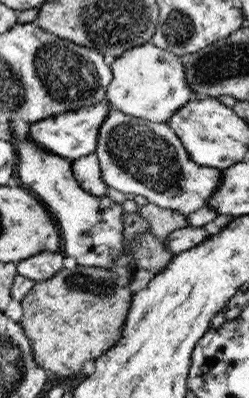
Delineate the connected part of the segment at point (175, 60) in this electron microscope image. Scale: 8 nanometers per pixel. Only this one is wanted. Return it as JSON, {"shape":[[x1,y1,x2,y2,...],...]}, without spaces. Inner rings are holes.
{"shape":[[152,43,136,46,121,53,111,65,111,70,113,80,107,87,106,97,111,107,132,117,167,123,177,109,198,98,185,80,184,66,179,56]]}

